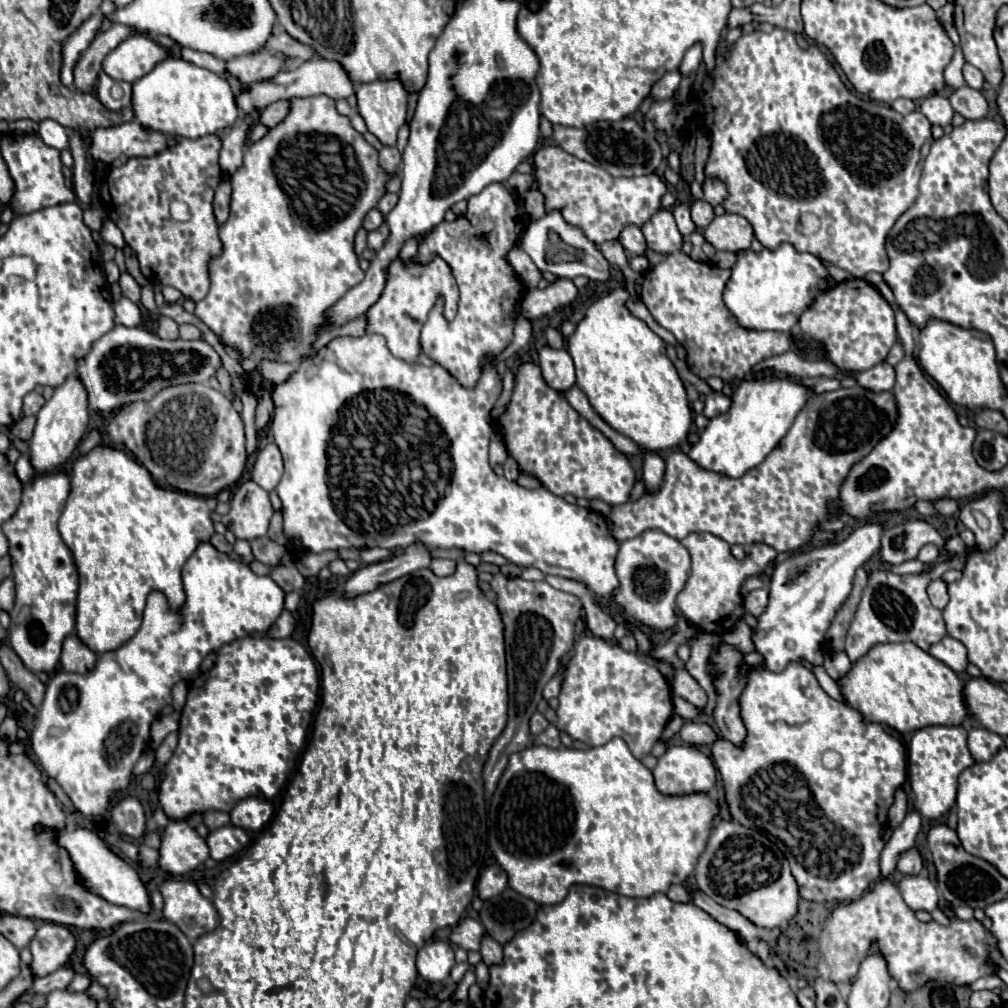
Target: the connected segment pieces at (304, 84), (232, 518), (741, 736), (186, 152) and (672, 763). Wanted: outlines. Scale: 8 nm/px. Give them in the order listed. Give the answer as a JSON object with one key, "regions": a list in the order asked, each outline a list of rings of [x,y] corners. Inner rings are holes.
{"regions":[[[[312,58],[298,66],[296,70],[284,70],[280,76],[274,76],[272,80],[260,82],[260,84],[250,84],[250,90],[244,94],[236,94],[236,100],[240,104],[242,112],[252,112],[252,110],[264,110],[268,104],[278,102],[278,100],[290,100],[290,98],[308,98],[308,96],[318,96],[324,94],[332,100],[348,98],[354,92],[354,84],[348,80],[348,74],[340,64],[332,64],[332,60],[320,60]]],[[[246,480],[238,486],[230,500],[230,512],[222,516],[222,524],[242,540],[254,540],[268,532],[268,524],[274,510],[268,492],[254,480]]],[[[722,644],[720,650],[710,656],[710,660],[718,668],[718,676],[714,676],[714,686],[718,694],[714,724],[718,726],[724,740],[740,748],[746,740],[746,728],[740,720],[738,696],[746,682],[746,668],[740,668],[740,654],[728,644]]],[[[172,136],[174,146],[158,152],[156,156],[148,158],[128,158],[122,166],[112,166],[106,174],[106,182],[102,186],[102,208],[108,218],[122,230],[126,244],[136,252],[142,274],[160,286],[172,286],[182,292],[184,298],[194,302],[202,300],[210,290],[208,280],[208,260],[220,254],[222,244],[218,238],[218,222],[214,216],[214,192],[222,180],[222,170],[218,166],[218,152],[220,152],[220,136],[204,136],[204,138],[184,138]],[[170,200],[182,200],[190,206],[192,218],[188,222],[174,222],[168,214]]],[[[670,746],[658,758],[652,774],[662,794],[708,792],[716,784],[712,760],[696,746]]]]}

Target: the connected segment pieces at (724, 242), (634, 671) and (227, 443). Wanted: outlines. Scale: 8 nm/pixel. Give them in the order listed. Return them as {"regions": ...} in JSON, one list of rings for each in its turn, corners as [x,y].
{"regions":[[[[722,214],[722,216],[716,216],[712,224],[704,230],[704,238],[716,250],[740,252],[750,248],[750,242],[754,236],[748,220],[736,214]]],[[[582,636],[578,640],[576,654],[564,670],[558,700],[556,728],[560,732],[588,746],[602,746],[612,738],[622,738],[636,758],[650,754],[674,710],[670,684],[654,666],[642,660],[640,654],[610,646],[598,636]]],[[[204,384],[168,386],[160,390],[152,400],[136,400],[132,404],[126,404],[108,416],[104,430],[112,446],[118,446],[124,452],[132,454],[164,488],[198,496],[216,496],[220,490],[236,484],[244,472],[246,450],[244,424],[240,420],[240,414],[222,392]]]]}

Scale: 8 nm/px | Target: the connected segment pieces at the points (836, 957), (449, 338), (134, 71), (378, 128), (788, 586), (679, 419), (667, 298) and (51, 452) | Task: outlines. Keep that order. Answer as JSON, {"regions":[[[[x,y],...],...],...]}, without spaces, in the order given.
{"regions":[[[[890,878],[878,880],[860,900],[838,906],[826,922],[818,942],[822,960],[830,966],[830,980],[836,984],[852,984],[856,980],[858,968],[874,944],[878,944],[890,976],[906,994],[930,980],[942,980],[952,986],[970,986],[978,978],[998,972],[998,964],[990,958],[990,948],[998,948],[998,940],[982,922],[976,918],[952,918],[946,926],[936,920],[920,922],[912,908],[904,904]]],[[[498,182],[498,184],[490,184],[488,188],[484,188],[484,192],[468,198],[468,210],[462,216],[458,216],[452,222],[438,224],[428,234],[424,234],[424,238],[418,244],[416,262],[428,264],[436,256],[440,256],[452,268],[452,274],[454,274],[456,284],[460,288],[458,314],[452,322],[446,320],[442,314],[444,298],[438,298],[438,302],[434,304],[434,308],[428,316],[428,322],[424,324],[422,334],[420,334],[422,352],[428,358],[432,358],[436,364],[444,366],[464,388],[474,388],[482,376],[482,366],[484,364],[496,366],[498,356],[504,352],[504,348],[514,338],[514,324],[520,314],[520,302],[524,298],[524,284],[516,276],[516,272],[510,266],[510,262],[506,260],[506,256],[510,250],[514,250],[518,246],[518,240],[520,240],[526,224],[528,224],[528,216],[524,214],[516,192]]],[[[144,34],[132,36],[132,40],[124,40],[104,58],[104,72],[120,82],[136,82],[144,74],[148,74],[156,64],[170,58],[170,48],[164,48],[154,38]]],[[[376,80],[356,86],[358,114],[364,118],[368,132],[372,132],[382,146],[394,146],[398,130],[406,122],[406,100],[398,80]]],[[[868,522],[856,528],[846,540],[834,542],[822,548],[808,548],[800,550],[794,558],[780,560],[778,566],[772,572],[770,578],[770,602],[766,612],[758,618],[758,628],[752,634],[752,640],[758,648],[758,652],[764,656],[764,664],[772,672],[780,672],[786,668],[788,662],[806,658],[812,666],[822,666],[824,664],[824,654],[820,656],[820,648],[824,646],[824,632],[828,630],[828,624],[840,604],[846,600],[846,596],[852,590],[852,578],[858,566],[862,566],[874,552],[878,552],[882,544],[882,534],[884,534],[886,524],[884,522]]],[[[619,286],[612,289],[608,296],[594,300],[586,310],[586,318],[578,322],[576,332],[568,338],[568,354],[576,366],[576,384],[584,390],[592,408],[602,416],[602,420],[606,420],[606,424],[610,424],[616,432],[634,440],[642,450],[660,452],[688,442],[692,410],[680,374],[666,356],[664,340],[660,340],[642,320],[634,318],[626,310],[624,302],[628,297],[630,294],[626,288]]],[[[660,208],[644,226],[642,234],[650,250],[666,254],[666,258],[648,270],[642,278],[640,300],[646,304],[654,320],[670,330],[678,344],[686,350],[688,368],[702,380],[710,376],[720,376],[724,382],[744,380],[750,374],[750,368],[764,358],[778,356],[790,350],[790,338],[784,332],[748,332],[736,328],[736,320],[728,316],[728,308],[722,302],[722,290],[728,282],[730,270],[720,270],[710,266],[710,262],[694,262],[682,250],[682,236],[676,228],[674,216],[670,210]]],[[[74,374],[66,378],[64,384],[54,388],[54,396],[38,412],[38,422],[34,428],[34,436],[30,440],[30,458],[32,458],[32,466],[36,468],[36,472],[38,474],[54,472],[60,464],[64,464],[72,456],[76,446],[82,442],[88,430],[88,422],[90,422],[88,392],[82,380]]]]}

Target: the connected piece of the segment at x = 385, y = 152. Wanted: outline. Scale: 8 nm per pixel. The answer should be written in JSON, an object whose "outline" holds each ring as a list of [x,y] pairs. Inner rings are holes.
{"outline":[[[394,146],[394,148],[382,148],[382,150],[380,150],[378,164],[380,164],[380,168],[382,168],[388,176],[392,176],[392,174],[396,172],[396,168],[398,168],[400,162],[402,162],[402,158],[400,158],[400,152],[396,150],[396,146]]]}

